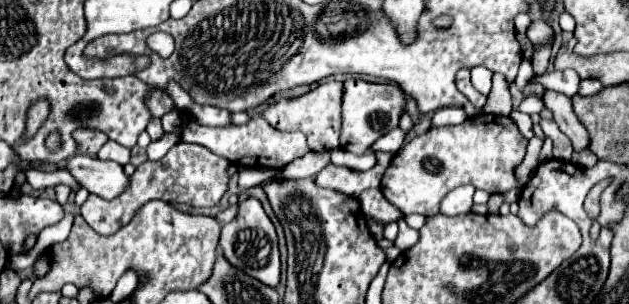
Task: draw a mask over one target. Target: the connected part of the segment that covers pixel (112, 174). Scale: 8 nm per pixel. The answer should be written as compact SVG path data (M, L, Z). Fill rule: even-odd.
M83 153L67 159L65 169L77 179L77 183L83 189L103 199L113 199L115 195L119 195L119 191L127 187L127 179L129 179L119 167L119 163L101 161L97 157L89 157Z

